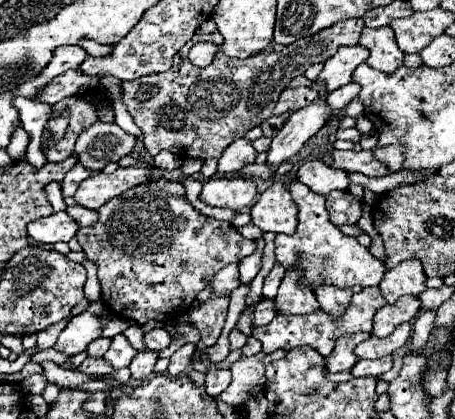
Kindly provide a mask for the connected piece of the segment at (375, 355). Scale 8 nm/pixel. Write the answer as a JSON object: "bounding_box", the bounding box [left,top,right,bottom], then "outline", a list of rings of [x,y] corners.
{"bounding_box":[353,323,411,359],"outline":[[[401,323],[389,337],[379,339],[379,337],[371,335],[367,341],[359,343],[353,353],[359,359],[381,359],[381,357],[393,355],[395,351],[405,347],[409,337],[411,337],[411,325],[409,323]]]}

